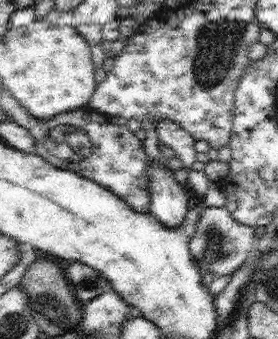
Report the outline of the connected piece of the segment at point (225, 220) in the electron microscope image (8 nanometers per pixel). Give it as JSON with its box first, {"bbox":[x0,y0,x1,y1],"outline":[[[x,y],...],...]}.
{"bbox":[191,207,256,277],"outline":[[[208,207],[201,214],[199,229],[191,248],[195,252],[196,259],[202,269],[212,272],[215,277],[234,275],[251,258],[256,245],[256,229],[254,226],[246,226],[232,214],[227,207]]]}

